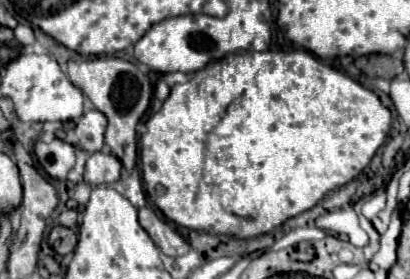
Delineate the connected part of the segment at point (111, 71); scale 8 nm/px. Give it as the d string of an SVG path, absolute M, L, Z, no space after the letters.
M91 57L91 59L77 59L69 61L67 65L69 79L73 81L75 87L87 95L95 109L101 111L109 125L105 131L105 143L111 147L111 153L121 161L123 169L127 173L135 171L135 159L137 159L137 123L147 111L151 97L153 97L153 87L151 81L145 73L141 73L133 63L117 59L117 57Z

